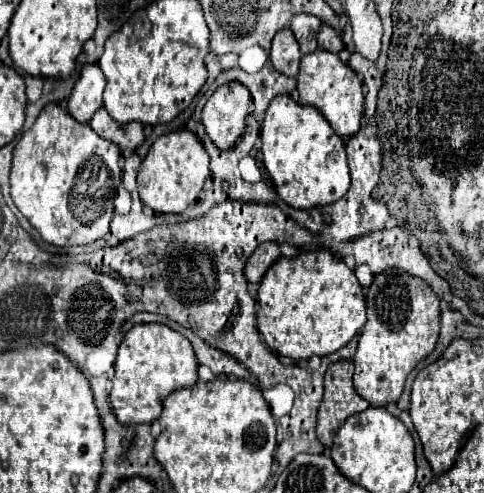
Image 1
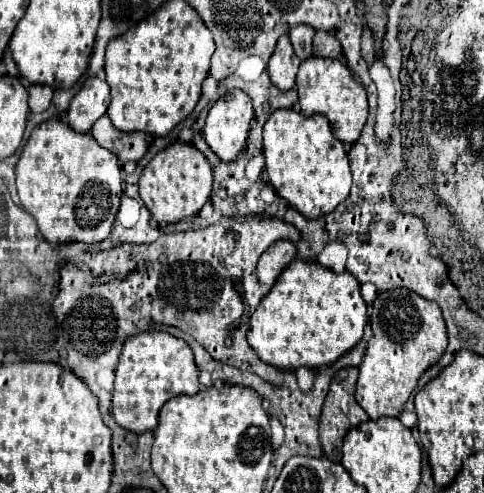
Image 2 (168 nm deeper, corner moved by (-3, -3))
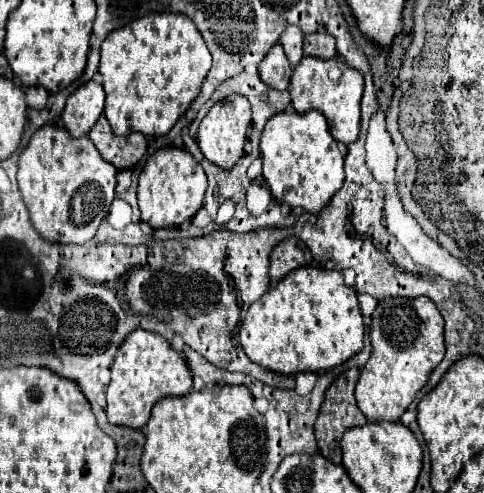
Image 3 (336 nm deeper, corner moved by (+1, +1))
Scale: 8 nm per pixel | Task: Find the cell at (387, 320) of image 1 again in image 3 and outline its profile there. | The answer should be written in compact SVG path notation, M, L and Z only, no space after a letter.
M427 297L385 299L373 313L371 345L371 359L361 369L361 377L355 387L357 405L369 423L399 421L445 355L443 317Z

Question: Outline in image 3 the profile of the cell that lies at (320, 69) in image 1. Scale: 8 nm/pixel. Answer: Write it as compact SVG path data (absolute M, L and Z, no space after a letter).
M303 57L301 63L295 67L291 77L291 103L297 113L307 113L317 109L325 115L331 135L349 145L359 137L359 121L361 121L361 95L363 95L363 77L357 69L349 67L341 59L317 59L317 57Z

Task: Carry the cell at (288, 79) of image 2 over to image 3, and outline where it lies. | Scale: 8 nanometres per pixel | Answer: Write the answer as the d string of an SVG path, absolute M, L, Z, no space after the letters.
M273 45L273 49L265 55L265 59L259 63L259 77L265 85L273 87L273 89L279 89L279 91L285 91L289 87L289 81L291 81L291 73L293 73L293 67L289 65L281 45Z

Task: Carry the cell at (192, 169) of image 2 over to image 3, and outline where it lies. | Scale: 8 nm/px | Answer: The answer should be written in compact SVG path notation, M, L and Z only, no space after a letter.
M159 149L155 155L151 155L139 175L139 187L137 187L137 199L139 199L139 211L141 221L149 223L153 229L167 229L167 227L179 227L183 221L191 219L201 207L207 191L207 181L201 165L193 161L193 155L185 149Z

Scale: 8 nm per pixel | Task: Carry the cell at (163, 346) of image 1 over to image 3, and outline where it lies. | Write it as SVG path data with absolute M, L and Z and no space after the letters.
M135 329L125 337L117 349L115 363L111 367L111 383L107 387L107 419L113 425L125 425L141 429L149 421L149 413L163 397L183 397L191 391L193 381L189 367L179 351L175 351L167 339L157 333Z

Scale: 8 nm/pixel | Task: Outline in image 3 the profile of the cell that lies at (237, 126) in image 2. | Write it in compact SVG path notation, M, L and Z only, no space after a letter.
M229 95L225 101L215 103L213 109L207 113L207 117L201 121L199 133L197 133L197 143L199 143L199 149L205 155L205 159L225 171L231 169L245 155L243 145L247 141L249 125L251 125L251 109L249 109L249 101L245 101L245 97Z

